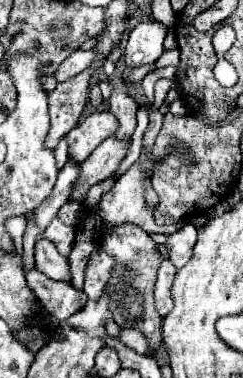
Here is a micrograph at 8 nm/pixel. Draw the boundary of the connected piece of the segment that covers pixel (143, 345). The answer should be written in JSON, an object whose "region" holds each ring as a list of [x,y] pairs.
{"region":[[[122,331],[120,335],[118,335],[118,339],[124,343],[124,345],[128,345],[130,349],[134,349],[136,353],[148,353],[148,341],[146,341],[146,337],[140,333],[140,331]]]}

